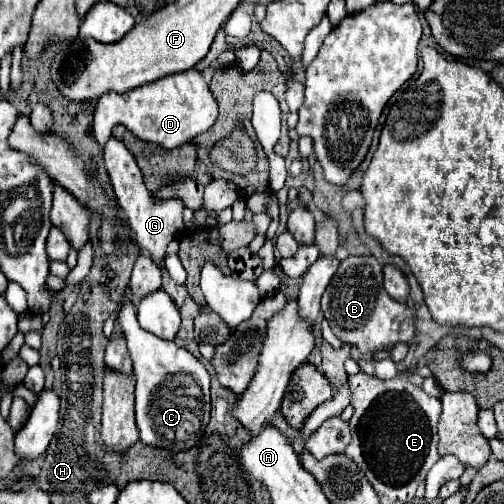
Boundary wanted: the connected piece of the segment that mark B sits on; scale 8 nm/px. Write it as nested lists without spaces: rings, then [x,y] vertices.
[[[348,256],[340,262],[326,292],[322,294],[322,314],[344,344],[354,346],[362,356],[374,356],[376,352],[392,350],[398,342],[410,342],[414,338],[414,314],[404,304],[408,298],[410,286],[396,266],[384,266],[382,286],[382,266],[374,256]]]

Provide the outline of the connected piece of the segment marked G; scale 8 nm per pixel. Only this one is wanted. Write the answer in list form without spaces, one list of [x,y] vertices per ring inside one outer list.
[[[114,136],[104,146],[104,162],[106,162],[106,170],[110,174],[110,182],[114,186],[116,198],[118,198],[120,206],[124,208],[124,212],[128,216],[128,224],[134,232],[134,240],[144,250],[144,254],[148,254],[156,264],[160,264],[164,260],[164,252],[166,252],[168,242],[178,238],[178,234],[182,232],[182,212],[186,208],[184,202],[178,200],[178,198],[154,200],[154,196],[144,186],[142,172],[136,166],[134,156]]]

